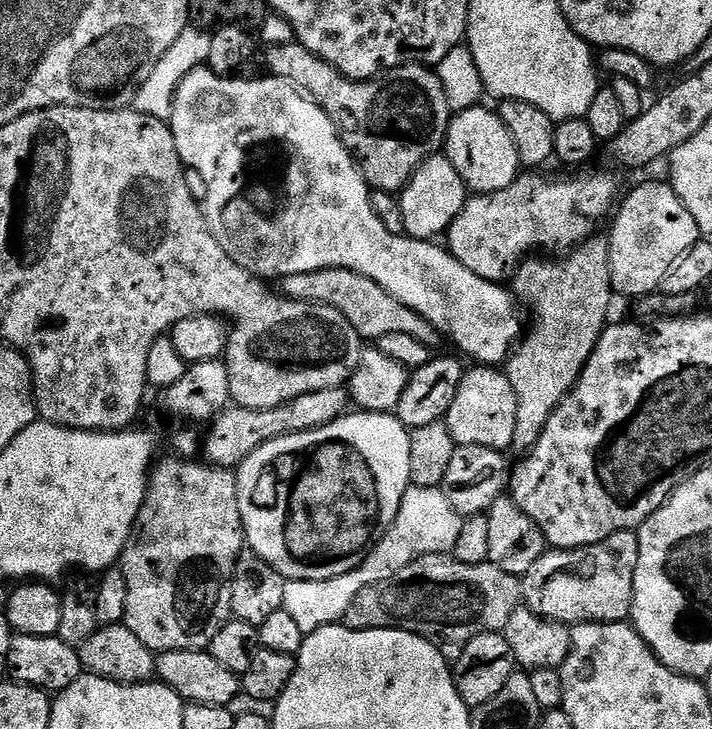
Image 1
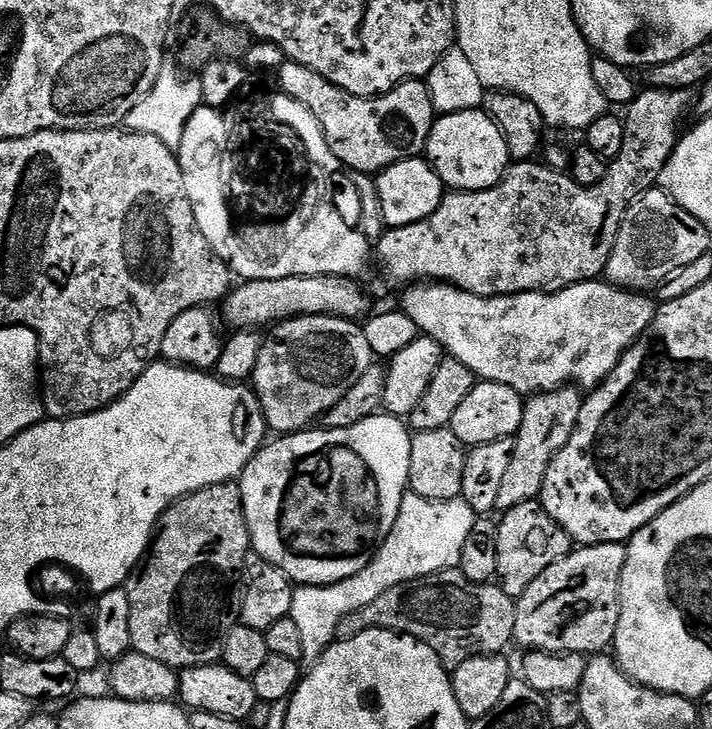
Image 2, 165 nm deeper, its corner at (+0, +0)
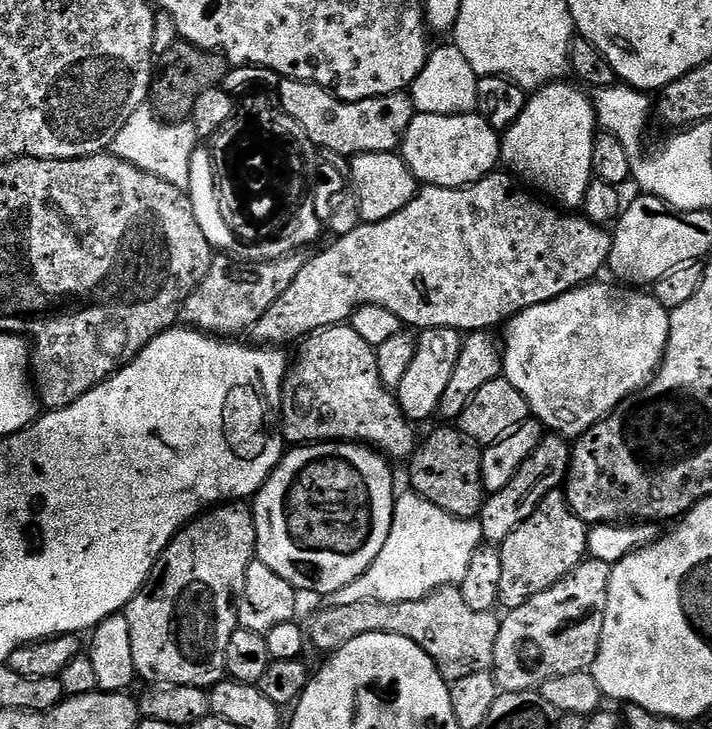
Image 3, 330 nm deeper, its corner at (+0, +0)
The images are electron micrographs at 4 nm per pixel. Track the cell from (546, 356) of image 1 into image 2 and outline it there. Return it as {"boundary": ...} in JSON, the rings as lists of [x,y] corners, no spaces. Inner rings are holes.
{"boundary":[[[576,386],[556,388],[552,392],[537,392],[527,397],[522,426],[514,437],[514,454],[510,458],[510,466],[498,493],[496,506],[501,513],[539,497],[546,470],[550,470],[550,462],[554,462],[562,446],[570,442],[570,434],[574,434],[581,403],[582,392]]]}

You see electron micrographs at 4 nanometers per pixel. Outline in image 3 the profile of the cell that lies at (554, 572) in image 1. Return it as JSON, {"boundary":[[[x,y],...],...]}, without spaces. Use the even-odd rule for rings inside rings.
{"boundary":[[[584,559],[566,578],[562,578],[550,590],[534,594],[530,602],[511,609],[500,621],[498,642],[494,642],[494,658],[491,671],[496,677],[500,692],[531,692],[539,689],[546,680],[591,669],[602,642],[602,626],[606,618],[606,594],[610,586],[610,565],[601,560]]]}

